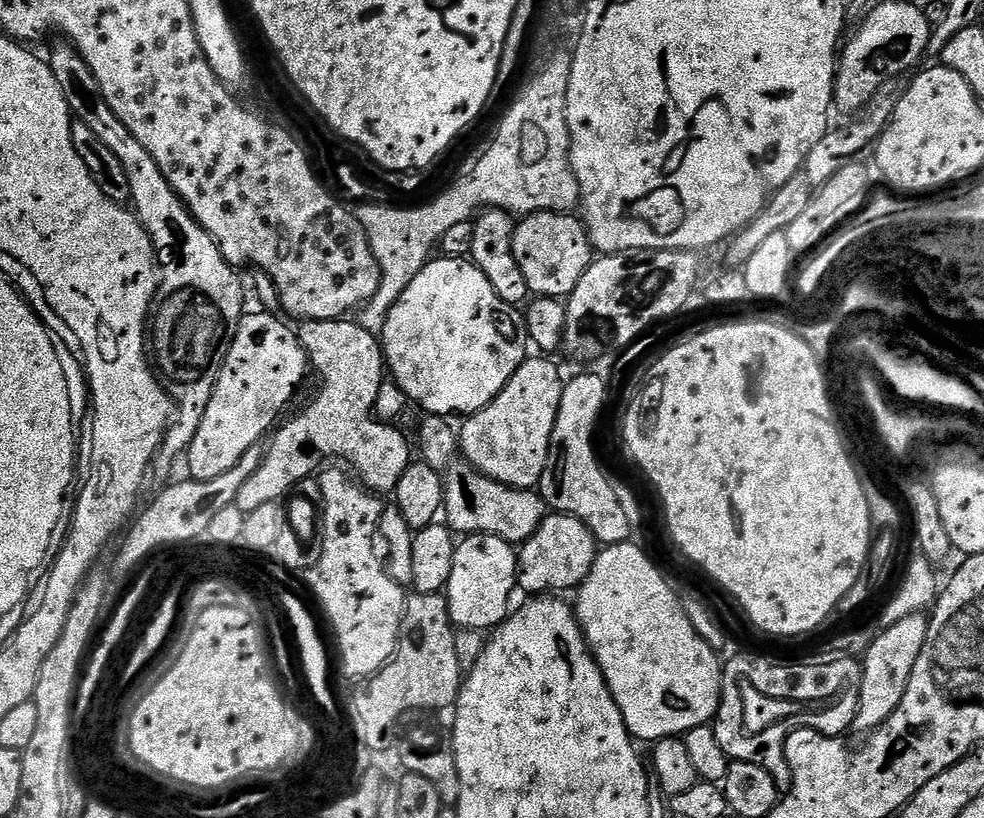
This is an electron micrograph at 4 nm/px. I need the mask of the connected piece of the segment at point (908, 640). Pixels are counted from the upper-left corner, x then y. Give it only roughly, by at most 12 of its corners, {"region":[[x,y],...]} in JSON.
{"region":[[929,617],[877,631],[862,657],[853,733],[890,718],[906,694]]}

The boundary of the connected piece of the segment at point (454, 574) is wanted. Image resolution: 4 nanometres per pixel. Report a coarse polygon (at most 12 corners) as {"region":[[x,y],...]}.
{"region":[[468,534],[446,589],[457,629],[495,630],[518,588],[513,545]]}

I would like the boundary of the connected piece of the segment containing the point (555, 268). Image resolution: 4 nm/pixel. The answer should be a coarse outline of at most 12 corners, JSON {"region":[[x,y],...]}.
{"region":[[533,212],[512,229],[533,297],[566,298],[594,259],[583,223]]}

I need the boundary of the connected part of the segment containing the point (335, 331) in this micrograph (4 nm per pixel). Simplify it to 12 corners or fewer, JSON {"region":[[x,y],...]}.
{"region":[[352,318],[305,320],[320,389],[271,433],[238,490],[245,514],[282,501],[323,456],[373,494],[414,460],[374,418],[379,339]]}

